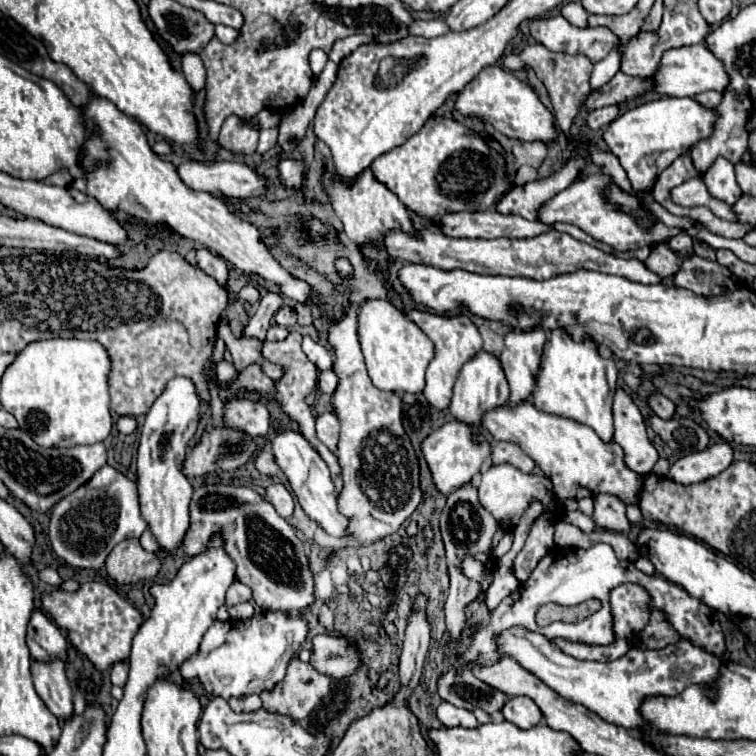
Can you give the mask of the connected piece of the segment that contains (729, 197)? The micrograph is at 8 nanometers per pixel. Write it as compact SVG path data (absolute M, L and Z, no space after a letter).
M718 158L702 178L704 178L708 192L714 198L724 200L726 204L734 204L742 196L742 190L734 174L734 164L728 162L726 158Z

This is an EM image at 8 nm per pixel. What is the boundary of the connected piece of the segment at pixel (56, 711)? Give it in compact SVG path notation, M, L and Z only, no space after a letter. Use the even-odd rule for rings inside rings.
M54 660L50 664L32 662L32 680L46 708L58 720L64 720L64 722L70 720L74 704L72 704L72 686L66 678L64 664L60 660Z

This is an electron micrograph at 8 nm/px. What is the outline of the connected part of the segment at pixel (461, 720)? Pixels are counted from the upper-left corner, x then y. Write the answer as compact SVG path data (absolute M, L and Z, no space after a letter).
M442 702L436 710L436 716L438 720L446 726L446 728L456 728L456 726L462 726L462 728L476 728L478 722L474 718L474 714L470 710L464 710L464 708L456 708L448 702Z

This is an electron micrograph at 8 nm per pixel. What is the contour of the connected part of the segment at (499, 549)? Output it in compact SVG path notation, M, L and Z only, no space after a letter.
M506 532L504 534L504 538L498 542L498 546L496 548L492 548L492 556L494 558L500 558L500 556L504 556L508 550L510 550L510 546L512 546L512 532Z

